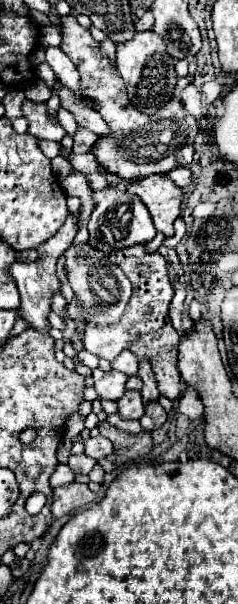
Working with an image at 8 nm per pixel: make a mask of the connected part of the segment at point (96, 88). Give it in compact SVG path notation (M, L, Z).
M60 17L60 21L62 21L60 49L74 61L74 65L82 75L82 95L92 97L92 101L98 105L98 113L112 129L110 135L100 137L100 141L94 143L92 151L98 163L126 181L142 179L154 173L168 173L174 167L184 167L192 163L194 155L192 143L198 133L198 127L196 119L184 109L184 105L178 99L174 99L170 105L164 105L156 115L144 115L136 111L128 103L124 81L118 77L114 63L110 63L100 53L98 41L90 35L90 31L84 29L76 21L76 17Z

